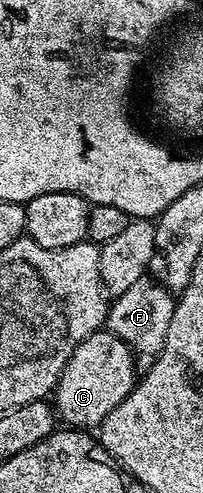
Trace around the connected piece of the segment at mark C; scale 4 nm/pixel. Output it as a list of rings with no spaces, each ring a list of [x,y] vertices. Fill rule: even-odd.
[[[101,329],[90,333],[86,341],[74,349],[66,361],[56,383],[54,392],[54,410],[61,420],[64,419],[72,429],[96,429],[101,421],[122,401],[136,386],[138,372],[136,356],[114,333]]]

